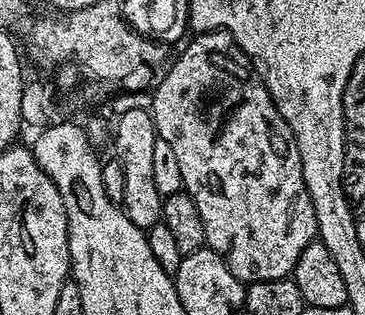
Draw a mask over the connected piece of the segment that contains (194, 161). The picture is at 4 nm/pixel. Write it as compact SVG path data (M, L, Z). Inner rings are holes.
M223 31L200 33L181 51L180 58L176 62L174 61L167 66L164 76L160 78L151 94L153 97L150 112L152 122L156 125L157 137L166 139L166 143L170 143L175 157L178 158L179 165L182 166L184 189L194 199L194 203L198 207L198 215L202 215L202 227L204 228L207 248L215 251L228 264L232 274L245 283L273 281L274 279L288 277L292 270L296 268L302 251L306 251L306 247L311 241L317 240L318 234L314 203L310 199L310 191L306 187L306 179L302 175L302 159L298 155L296 140L286 123L286 119L282 119L270 91L256 74L256 70L253 69L252 62L249 61L247 55L236 46L236 40L230 34Z

